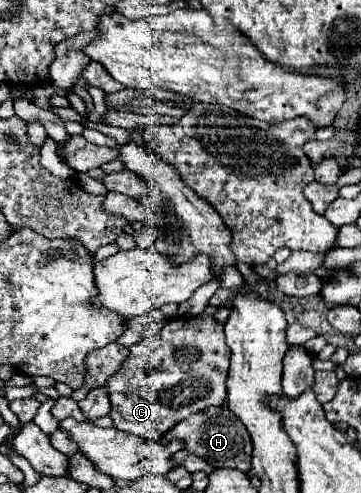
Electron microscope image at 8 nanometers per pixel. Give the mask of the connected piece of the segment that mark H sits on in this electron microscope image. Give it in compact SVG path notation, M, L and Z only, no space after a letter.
M214 406L214 408L206 408L206 412L188 416L170 432L166 432L166 436L162 436L160 442L170 442L170 440L182 440L190 454L206 460L216 468L236 468L240 472L250 470L250 456L252 456L250 432L242 424L242 420L238 420L238 416L230 412L228 406Z

